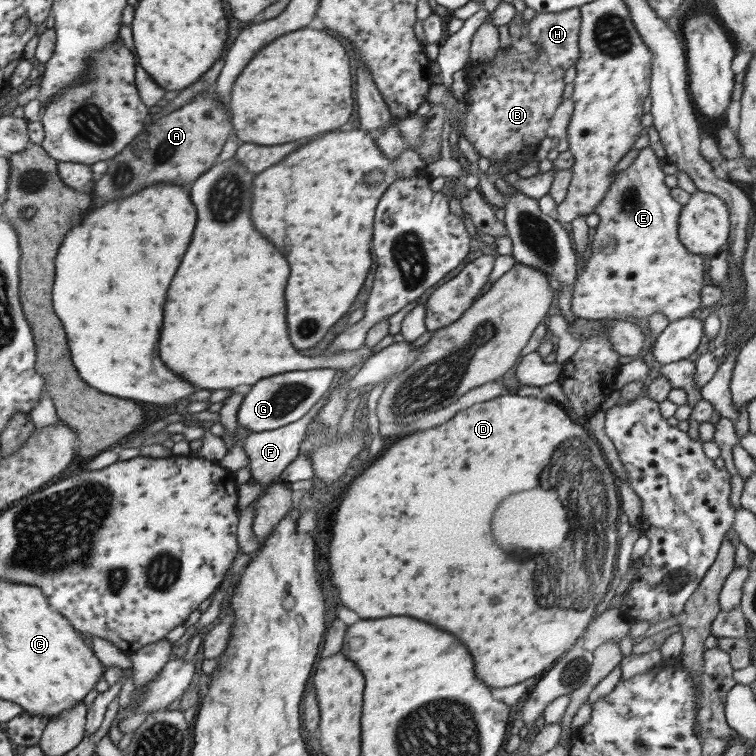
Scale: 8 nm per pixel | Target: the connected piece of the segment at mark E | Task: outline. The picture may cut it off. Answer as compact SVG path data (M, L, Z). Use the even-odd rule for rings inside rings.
M649 148L640 150L638 156L636 156L636 160L634 160L628 168L615 174L609 189L606 191L606 194L603 196L598 206L594 209L594 213L600 217L600 223L596 227L596 233L590 244L591 252L590 258L588 258L588 262L586 262L586 268L584 268L582 274L577 276L577 281L573 288L571 307L577 318L586 318L588 320L604 318L622 319L634 316L634 318L648 319L652 314L662 312L662 314L669 319L669 322L674 322L679 318L691 316L698 308L703 307L701 304L701 292L706 286L706 284L704 284L704 257L699 254L691 253L682 242L680 242L678 228L681 208L683 206L670 195L670 188L664 183L665 176L666 174L660 169L660 160Z

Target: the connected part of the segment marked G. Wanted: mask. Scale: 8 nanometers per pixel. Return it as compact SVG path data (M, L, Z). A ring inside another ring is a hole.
M317 368L283 372L262 378L252 385L252 389L240 403L237 412L239 426L245 426L252 432L264 432L276 430L300 420L327 394L334 377L334 368Z

